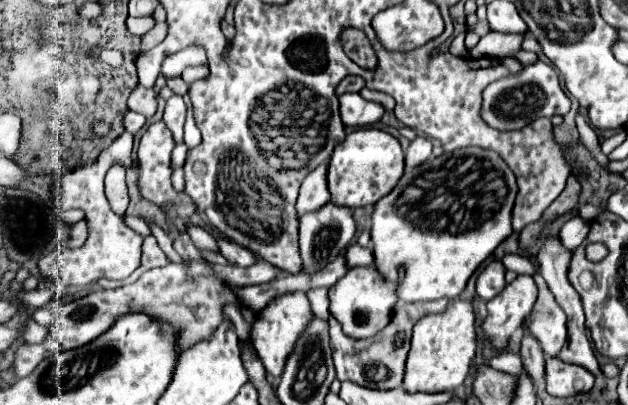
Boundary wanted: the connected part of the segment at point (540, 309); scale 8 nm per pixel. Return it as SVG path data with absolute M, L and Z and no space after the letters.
M538 274L536 284L540 286L538 302L534 304L532 314L528 316L528 326L532 334L540 340L540 346L546 356L556 356L568 338L566 316L562 308L554 302L554 296L546 288L544 278Z

